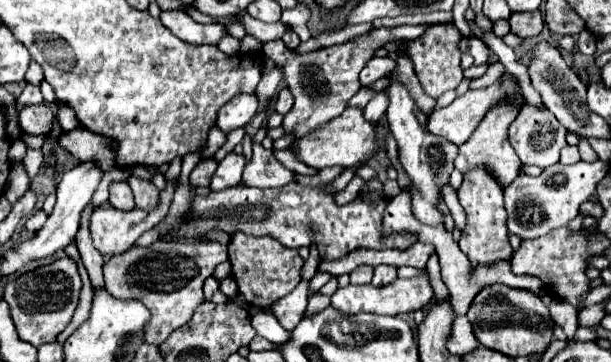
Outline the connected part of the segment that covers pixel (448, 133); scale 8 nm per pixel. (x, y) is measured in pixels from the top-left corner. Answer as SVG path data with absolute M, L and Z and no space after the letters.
M497 80L493 86L483 90L469 90L467 94L455 98L449 106L429 114L427 130L435 136L449 140L455 146L461 146L475 132L475 126L483 120L487 110L513 94L513 80Z

